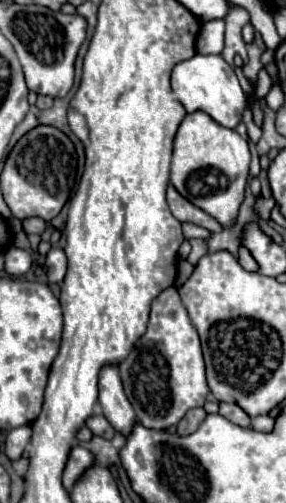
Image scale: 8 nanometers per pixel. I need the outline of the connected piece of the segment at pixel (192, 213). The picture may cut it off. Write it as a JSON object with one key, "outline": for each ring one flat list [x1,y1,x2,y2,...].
{"outline":[[174,186,168,188,168,196,166,198,168,198,170,212,174,214,176,220,180,220,180,222,192,222,192,224,196,224,202,228,208,228,210,232,222,232,222,226,210,214,206,214,204,210,200,210,194,204,190,204,186,198,182,198,174,190]]}

